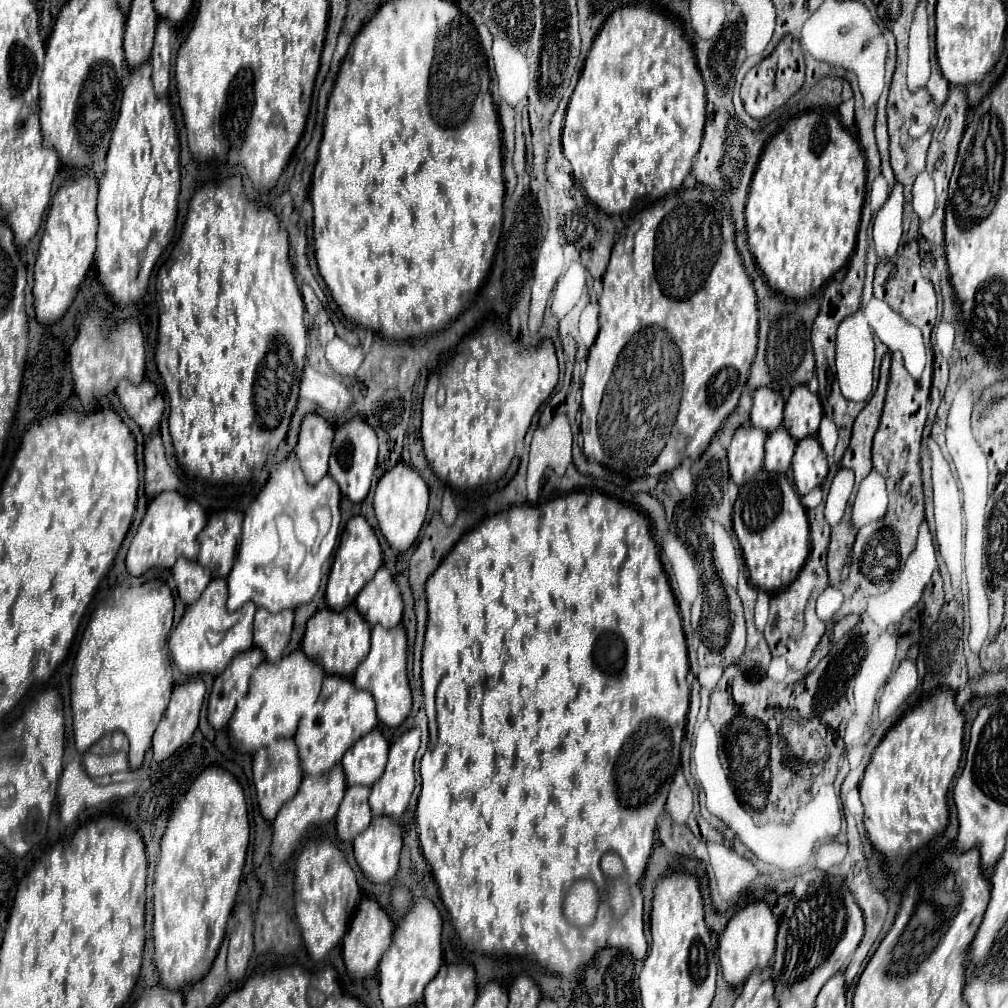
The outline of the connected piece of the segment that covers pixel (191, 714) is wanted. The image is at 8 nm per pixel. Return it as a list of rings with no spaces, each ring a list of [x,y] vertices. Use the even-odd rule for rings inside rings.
[[[201,677],[189,679],[173,689],[163,725],[153,735],[153,757],[157,761],[169,759],[181,745],[185,745],[199,723],[199,711],[205,697],[205,683]]]

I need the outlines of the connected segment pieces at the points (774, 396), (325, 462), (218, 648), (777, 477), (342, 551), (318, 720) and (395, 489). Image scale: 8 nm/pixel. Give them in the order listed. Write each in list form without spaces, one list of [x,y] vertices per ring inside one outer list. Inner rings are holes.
[[[767,387],[757,389],[757,393],[753,397],[751,425],[765,429],[767,433],[771,433],[773,429],[779,429],[781,421],[783,421],[783,407],[785,407],[785,401],[779,393],[775,393]]]
[[[313,413],[307,415],[301,425],[295,453],[309,485],[317,485],[329,473],[333,433],[335,429],[323,417]]]
[[[219,577],[211,579],[211,583],[203,591],[201,599],[197,603],[193,603],[191,607],[187,607],[181,623],[171,633],[169,651],[181,673],[185,673],[185,675],[197,675],[197,673],[219,675],[237,653],[243,653],[253,647],[253,615],[255,615],[257,607],[251,601],[247,601],[241,609],[231,613],[229,609],[225,609],[225,601],[227,601],[227,581],[219,579]],[[211,631],[221,633],[221,641],[215,645],[209,641]]]
[[[763,469],[755,475],[755,479],[739,489],[733,529],[743,549],[749,579],[755,587],[777,593],[793,583],[809,555],[809,521],[801,507],[799,493],[793,485],[789,485],[785,475]]]
[[[363,515],[351,517],[341,533],[341,541],[335,553],[335,561],[331,567],[331,575],[329,575],[329,583],[327,583],[327,591],[325,591],[325,599],[331,611],[341,611],[349,605],[353,605],[357,593],[361,591],[361,587],[365,587],[367,581],[371,581],[371,577],[375,575],[375,571],[383,565],[383,553],[377,541],[377,535],[373,533],[371,525],[367,523],[367,519]]]
[[[325,677],[317,705],[301,717],[293,737],[303,775],[327,773],[333,765],[341,763],[341,757],[349,747],[353,747],[361,737],[365,737],[365,733],[371,733],[375,727],[377,713],[373,695],[369,691],[355,689],[353,681],[347,677]]]
[[[399,463],[397,467],[389,469],[377,483],[375,489],[375,515],[379,521],[379,529],[383,537],[387,539],[389,547],[403,553],[413,547],[413,543],[419,537],[419,531],[425,523],[427,517],[427,503],[429,503],[429,489],[423,477],[409,465],[409,463]]]

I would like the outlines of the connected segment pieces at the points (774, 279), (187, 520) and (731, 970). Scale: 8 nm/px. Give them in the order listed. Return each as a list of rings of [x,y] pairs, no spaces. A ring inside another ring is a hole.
[[[817,107],[775,135],[751,181],[745,219],[751,255],[767,283],[791,299],[807,299],[849,263],[865,199],[865,157],[835,111]]]
[[[175,491],[157,495],[149,503],[147,513],[129,547],[129,553],[127,553],[129,575],[141,577],[151,569],[171,569],[179,557],[195,561],[199,553],[197,535],[203,531],[205,523],[207,523],[207,515],[201,509],[201,505],[197,505],[195,501],[189,501]]]
[[[765,901],[747,905],[741,911],[737,911],[727,923],[727,929],[723,931],[723,935],[719,937],[717,955],[719,955],[725,981],[735,987],[745,983],[749,973],[753,973],[755,969],[769,967],[771,957],[775,953],[775,937],[777,937],[777,919]]]

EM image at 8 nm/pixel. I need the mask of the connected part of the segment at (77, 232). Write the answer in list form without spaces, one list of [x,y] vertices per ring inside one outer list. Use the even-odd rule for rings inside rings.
[[[83,175],[69,179],[61,185],[53,197],[51,211],[45,221],[43,239],[35,263],[35,285],[33,285],[33,305],[39,323],[57,323],[73,303],[79,287],[93,265],[93,253],[97,243],[97,179],[93,175]]]

